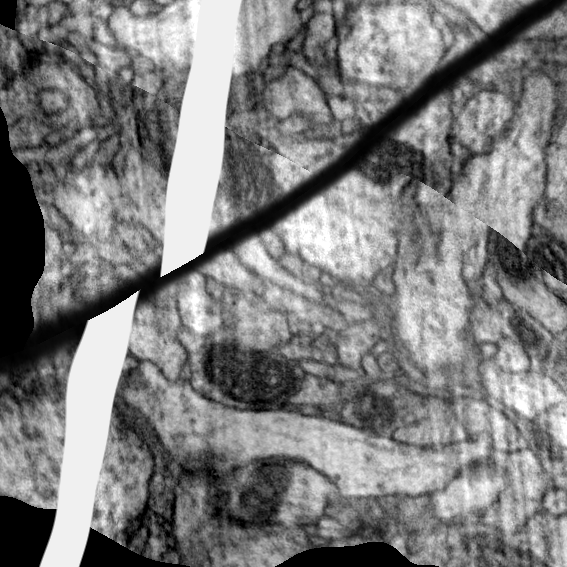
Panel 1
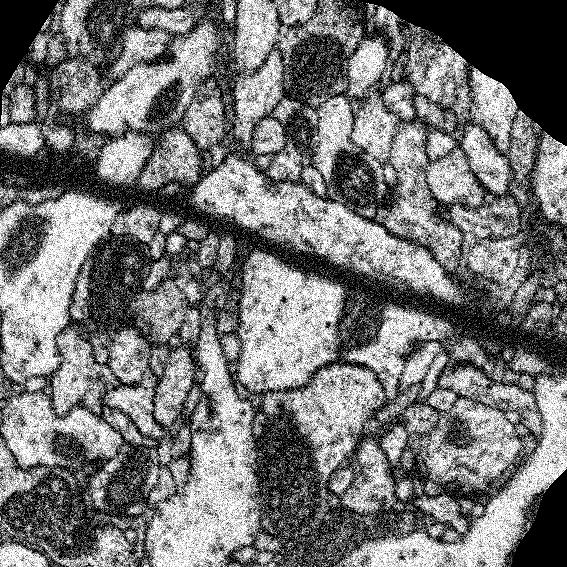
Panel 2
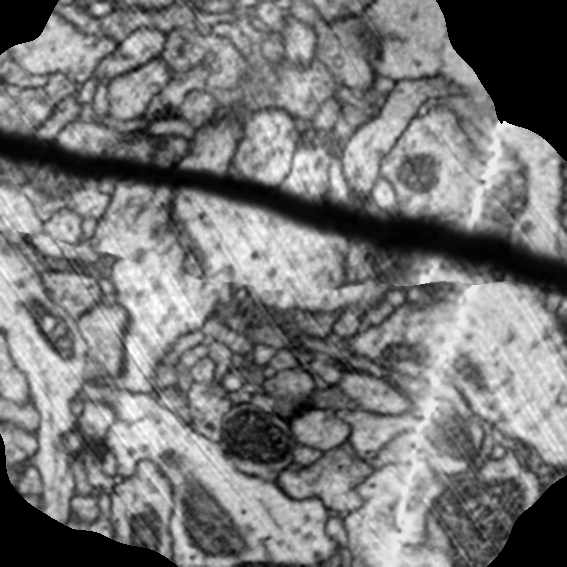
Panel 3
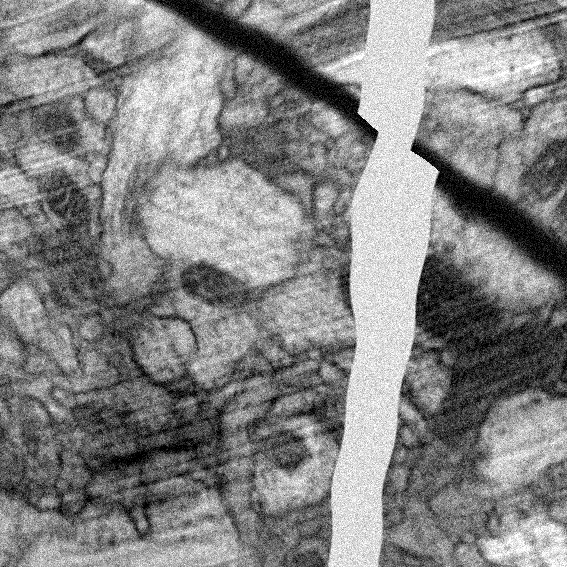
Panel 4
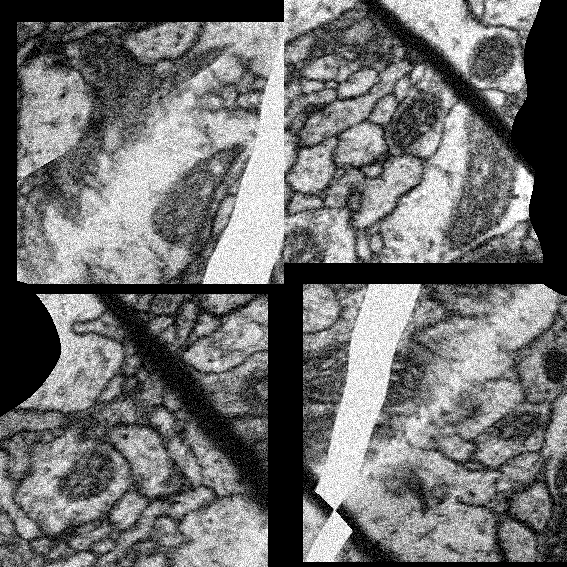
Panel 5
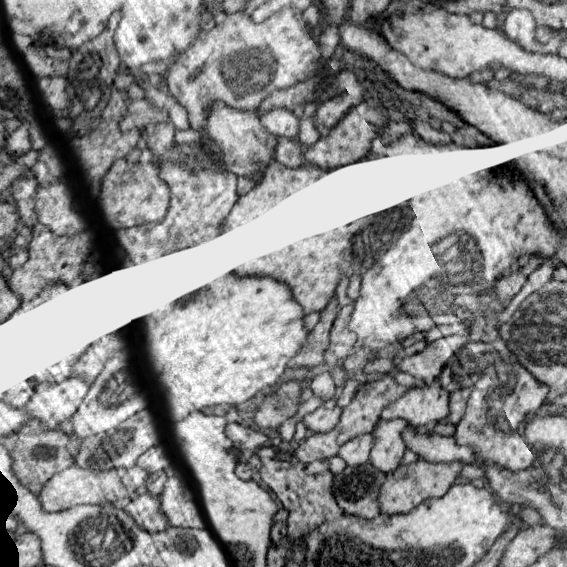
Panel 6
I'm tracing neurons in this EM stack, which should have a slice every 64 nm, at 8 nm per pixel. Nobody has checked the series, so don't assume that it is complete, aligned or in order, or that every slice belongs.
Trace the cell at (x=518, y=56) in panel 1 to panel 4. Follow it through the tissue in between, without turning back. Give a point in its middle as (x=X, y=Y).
(x=117, y=441)

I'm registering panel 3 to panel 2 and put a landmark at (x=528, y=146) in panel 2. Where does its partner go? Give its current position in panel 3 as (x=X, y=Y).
(x=119, y=17)

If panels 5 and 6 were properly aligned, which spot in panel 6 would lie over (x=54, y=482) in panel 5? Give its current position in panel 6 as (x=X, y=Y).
(x=264, y=40)

